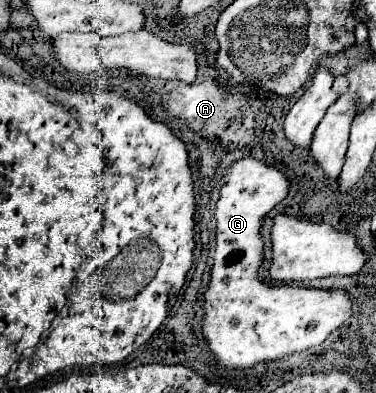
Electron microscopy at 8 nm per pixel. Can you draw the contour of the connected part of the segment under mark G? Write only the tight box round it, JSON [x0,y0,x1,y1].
[203,158,355,368]

